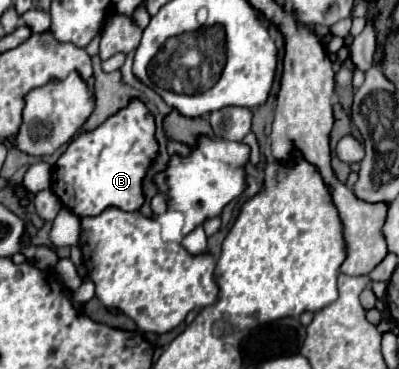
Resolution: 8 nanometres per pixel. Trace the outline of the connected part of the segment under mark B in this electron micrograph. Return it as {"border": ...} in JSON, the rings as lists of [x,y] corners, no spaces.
{"border":[[[130,98],[124,108],[112,114],[94,132],[74,138],[52,170],[50,190],[72,214],[86,218],[98,216],[108,206],[140,210],[144,204],[142,180],[158,158],[156,122],[140,98]]]}

